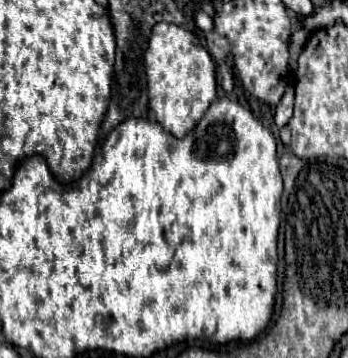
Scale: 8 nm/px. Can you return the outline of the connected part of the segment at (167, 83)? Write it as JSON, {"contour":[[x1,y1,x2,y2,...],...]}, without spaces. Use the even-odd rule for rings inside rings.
{"contour":[[158,22,152,26,150,44,144,52,144,68,150,110,164,130,184,138,216,100,216,64,196,34,176,24]]}

